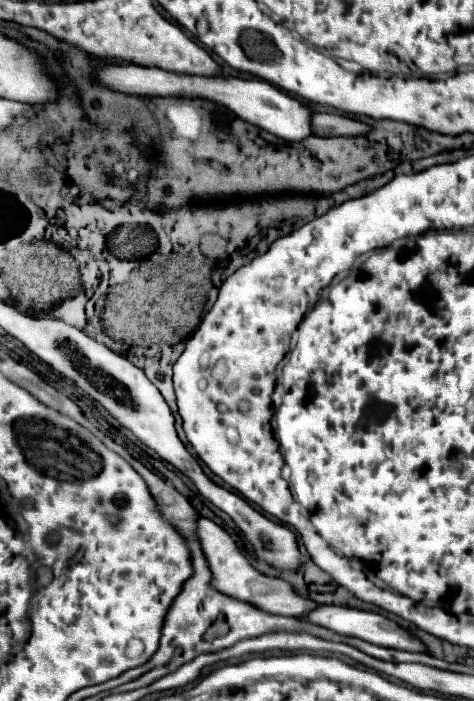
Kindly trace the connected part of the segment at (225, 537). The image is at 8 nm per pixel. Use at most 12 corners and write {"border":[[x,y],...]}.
{"border":[[199,518],[197,534],[219,592],[303,616],[319,606],[255,570],[235,540]]}

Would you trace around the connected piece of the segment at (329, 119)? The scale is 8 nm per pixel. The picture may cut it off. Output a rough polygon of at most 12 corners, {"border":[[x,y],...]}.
{"border":[[313,114],[315,136],[355,136],[369,128],[337,114]]}

